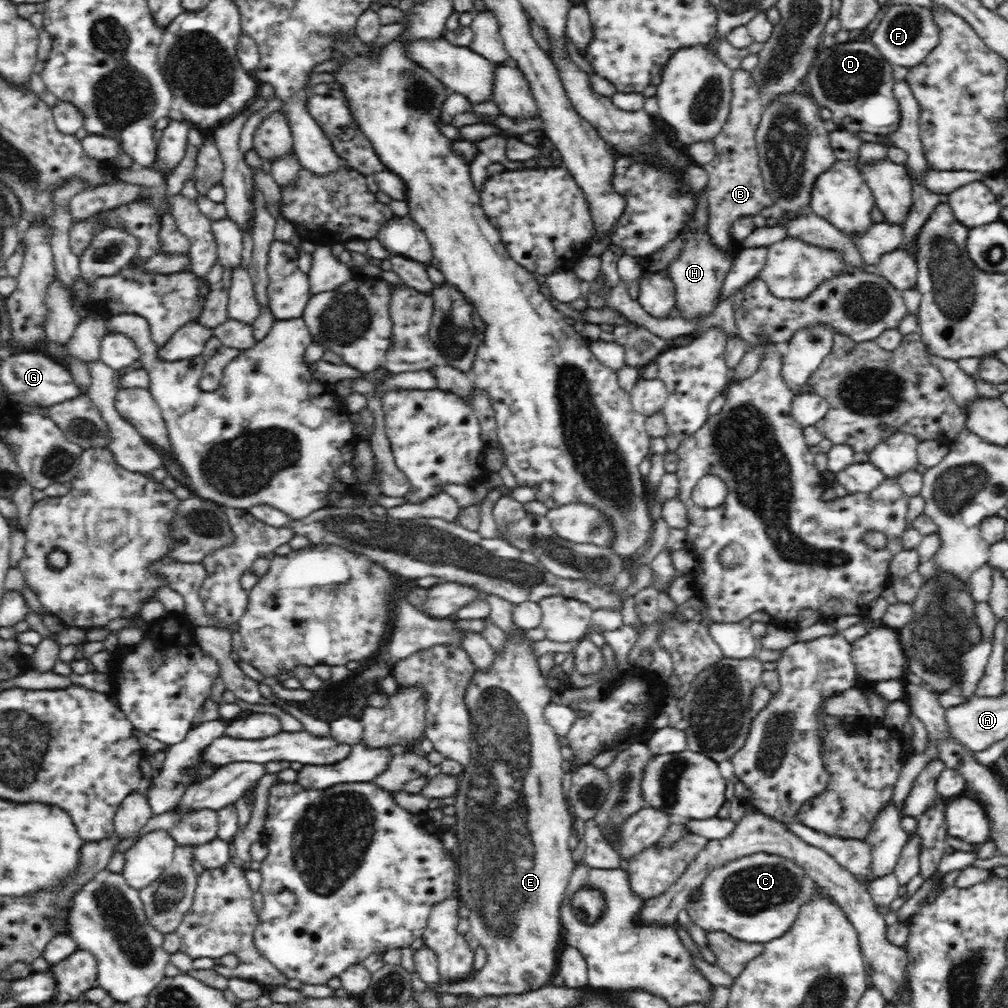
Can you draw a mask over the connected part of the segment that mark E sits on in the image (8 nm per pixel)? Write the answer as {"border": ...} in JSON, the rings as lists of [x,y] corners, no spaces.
{"border":[[[516,627],[507,634],[506,646],[502,652],[495,652],[494,664],[490,670],[477,670],[474,673],[473,682],[470,684],[465,695],[465,702],[469,709],[470,718],[473,720],[471,738],[471,759],[463,768],[458,782],[458,790],[454,794],[454,806],[456,821],[452,824],[453,834],[457,844],[452,850],[455,867],[457,868],[457,896],[459,897],[459,908],[466,912],[466,920],[469,921],[470,928],[467,934],[468,940],[477,940],[478,944],[486,950],[486,963],[482,968],[470,973],[470,976],[463,977],[462,981],[442,980],[436,988],[429,988],[426,982],[422,982],[417,972],[410,973],[410,981],[413,991],[432,991],[435,994],[452,993],[455,995],[465,994],[472,999],[482,999],[485,996],[518,996],[518,993],[530,992],[546,985],[552,984],[555,974],[558,973],[558,960],[560,959],[560,948],[564,946],[562,940],[561,908],[566,895],[566,888],[570,886],[575,864],[568,840],[572,833],[572,823],[570,813],[566,806],[565,797],[562,793],[562,781],[567,767],[564,765],[561,753],[561,745],[558,743],[557,734],[554,728],[547,723],[544,718],[543,709],[548,706],[553,696],[553,690],[549,688],[546,677],[542,675],[538,668],[538,656],[533,653],[530,642],[522,629]]]}

